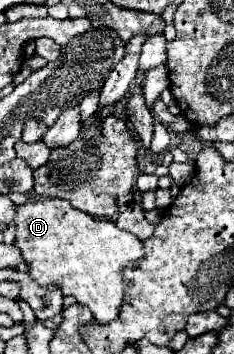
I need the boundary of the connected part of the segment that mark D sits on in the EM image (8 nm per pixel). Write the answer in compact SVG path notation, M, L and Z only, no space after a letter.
M36 192L26 194L28 200L24 204L16 204L16 248L20 250L24 262L28 264L28 274L34 282L40 286L48 284L58 284L64 292L64 296L74 296L80 304L88 306L94 318L102 324L112 322L118 318L120 304L124 300L124 282L122 282L122 268L144 256L142 242L126 232L120 230L114 222L110 220L94 220L92 216L84 214L82 210L74 208L70 202L62 198L52 198L52 196L42 196Z

